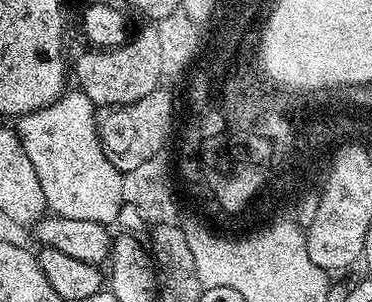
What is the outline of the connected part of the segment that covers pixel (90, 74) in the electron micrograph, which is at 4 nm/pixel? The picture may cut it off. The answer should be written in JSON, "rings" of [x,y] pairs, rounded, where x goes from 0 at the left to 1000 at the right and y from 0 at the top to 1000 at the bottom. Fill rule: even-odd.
{"rings":[[[392,86],[366,126],[352,123],[301,162],[237,166],[212,185],[194,232],[204,238],[207,288],[261,354],[317,354],[374,334],[422,285],[435,228],[430,119],[414,86]]]}

